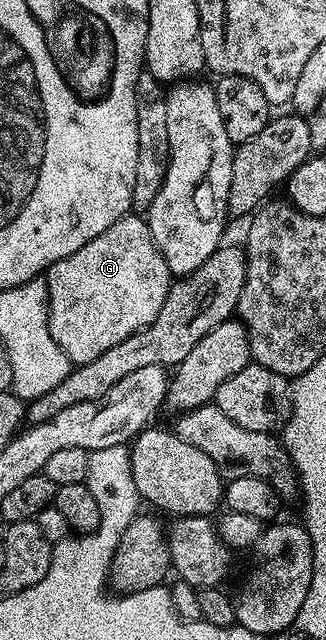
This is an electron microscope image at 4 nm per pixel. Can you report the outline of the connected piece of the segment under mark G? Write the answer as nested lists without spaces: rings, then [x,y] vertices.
[[[128,215],[110,225],[101,235],[85,242],[73,255],[53,263],[45,270],[47,283],[47,326],[61,351],[71,360],[72,366],[84,365],[101,351],[109,351],[121,339],[143,329],[153,319],[171,290],[173,275],[168,272],[163,256],[151,238],[151,232],[142,216]]]

